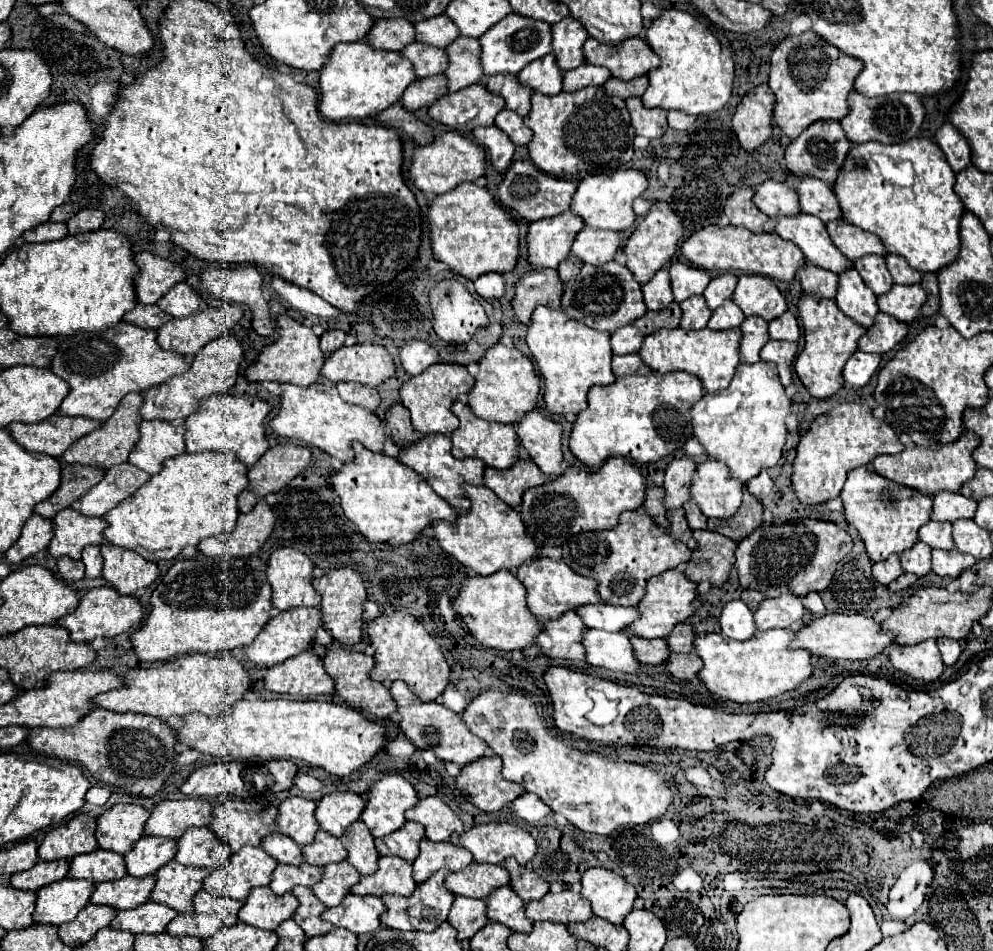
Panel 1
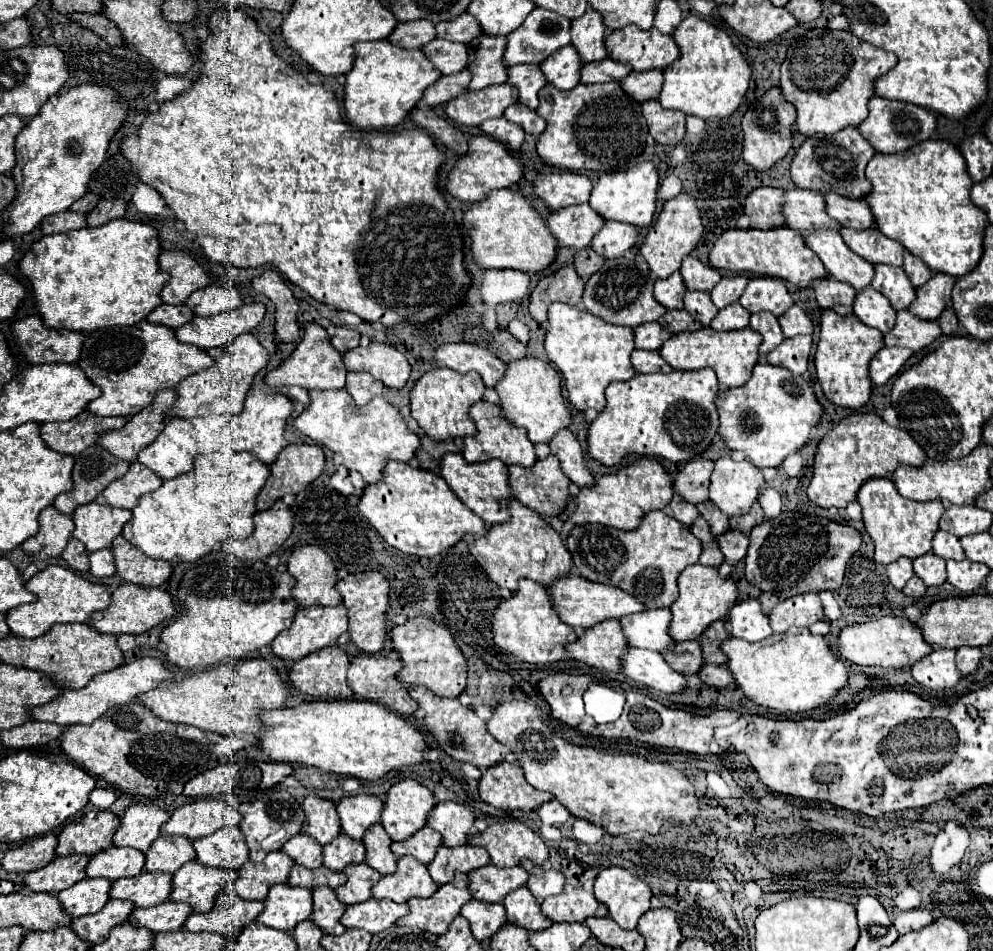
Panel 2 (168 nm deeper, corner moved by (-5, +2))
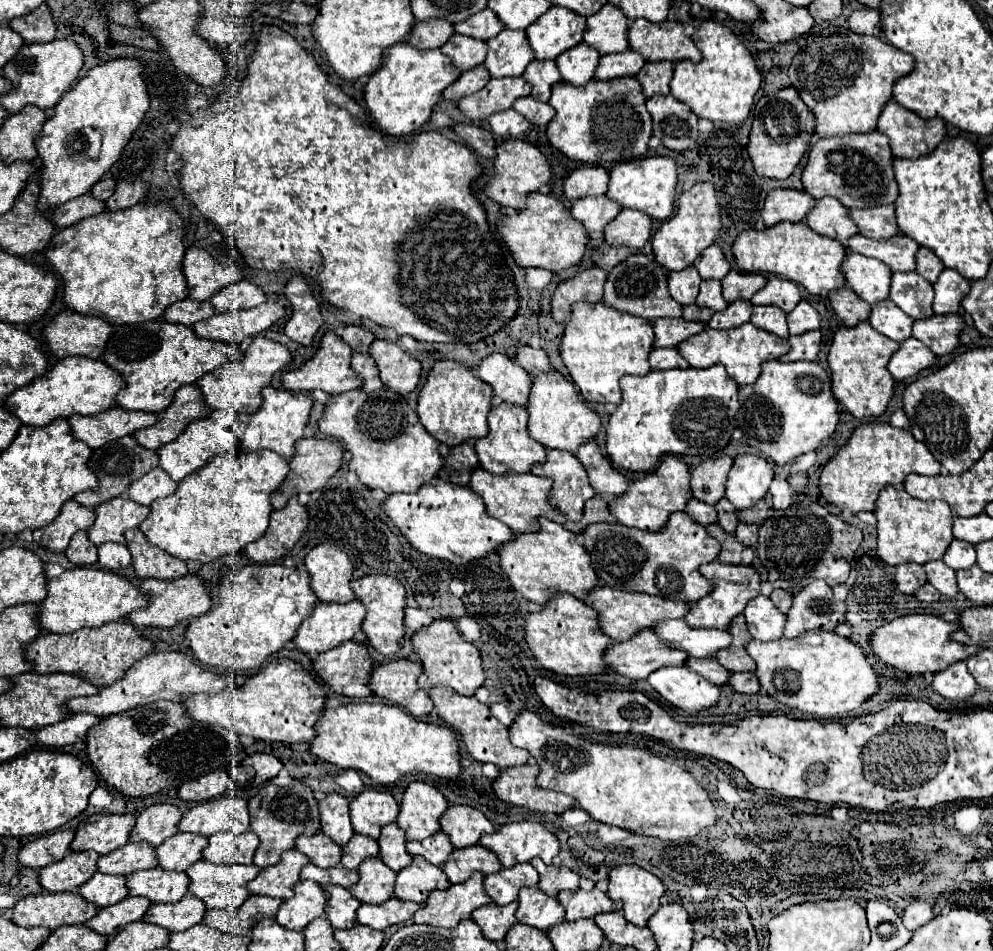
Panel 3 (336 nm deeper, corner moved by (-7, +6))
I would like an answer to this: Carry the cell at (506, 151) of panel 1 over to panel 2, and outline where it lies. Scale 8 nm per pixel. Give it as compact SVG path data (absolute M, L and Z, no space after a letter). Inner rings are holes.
M505 117L487 119L487 121L481 125L481 129L483 129L485 135L489 135L491 139L503 143L503 145L505 145L507 149L511 149L511 151L519 151L519 147L523 145L523 135L525 135L525 131L523 131L519 125L507 121Z

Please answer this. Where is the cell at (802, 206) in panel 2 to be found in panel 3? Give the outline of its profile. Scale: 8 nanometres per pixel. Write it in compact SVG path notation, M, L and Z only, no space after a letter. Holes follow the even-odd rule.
M823 197L821 201L817 201L815 209L807 215L805 223L813 231L837 239L843 245L849 237L859 233L855 221L849 217L849 209L845 209L845 205L841 205L833 197Z

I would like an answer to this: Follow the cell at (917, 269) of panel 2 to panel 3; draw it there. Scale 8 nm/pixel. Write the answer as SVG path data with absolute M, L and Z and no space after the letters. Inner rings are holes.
M921 247L921 249L919 249L919 253L917 253L917 273L919 273L921 277L925 277L927 281L935 283L937 277L939 277L939 273L941 273L943 269L945 269L943 261L937 259L931 249L927 249L927 247Z

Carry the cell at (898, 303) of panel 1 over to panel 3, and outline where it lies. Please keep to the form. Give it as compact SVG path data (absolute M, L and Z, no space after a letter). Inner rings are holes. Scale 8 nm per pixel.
M943 269L939 275L935 287L935 301L933 301L933 311L935 315L949 315L949 313L959 313L961 301L965 295L969 295L969 285L965 277L961 277L953 269Z

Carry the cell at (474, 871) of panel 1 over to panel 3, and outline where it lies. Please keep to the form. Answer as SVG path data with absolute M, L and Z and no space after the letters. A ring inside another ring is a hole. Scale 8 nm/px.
M517 863L511 869L501 869L499 873L485 877L485 891L497 905L509 905L517 901L523 887L539 883L539 873L531 863Z

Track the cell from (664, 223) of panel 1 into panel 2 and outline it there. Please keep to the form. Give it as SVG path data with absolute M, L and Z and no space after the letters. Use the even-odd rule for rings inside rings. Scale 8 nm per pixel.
M679 193L677 197L665 201L663 211L659 213L657 221L651 225L649 233L645 235L645 239L643 239L641 247L639 247L639 253L649 263L653 273L659 279L665 279L665 277L669 277L673 271L677 271L681 267L681 259L687 257L695 249L701 235L703 235L703 223L701 223L699 209L693 203L693 197L687 195L687 193Z

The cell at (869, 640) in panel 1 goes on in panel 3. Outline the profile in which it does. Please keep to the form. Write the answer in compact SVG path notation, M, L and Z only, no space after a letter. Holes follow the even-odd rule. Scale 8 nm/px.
M905 615L883 627L879 627L871 637L871 649L877 659L905 673L939 673L957 661L967 661L971 657L969 649L951 639L951 633L959 631L959 623L943 621L935 615Z

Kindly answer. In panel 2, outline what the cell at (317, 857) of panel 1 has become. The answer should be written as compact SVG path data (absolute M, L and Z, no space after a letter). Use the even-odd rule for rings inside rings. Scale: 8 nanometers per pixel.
M341 833L331 843L323 847L323 865L333 871L343 871L349 863L361 863L365 859L365 847L361 841L355 841Z

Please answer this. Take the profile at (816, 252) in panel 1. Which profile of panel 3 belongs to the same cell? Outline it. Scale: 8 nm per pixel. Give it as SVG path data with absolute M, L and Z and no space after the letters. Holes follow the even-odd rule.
M847 251L843 261L843 273L847 285L869 305L889 299L889 285L893 273L885 263Z

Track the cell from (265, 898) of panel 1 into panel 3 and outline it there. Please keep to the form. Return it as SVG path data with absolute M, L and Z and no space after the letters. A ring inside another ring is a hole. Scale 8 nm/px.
M299 881L295 885L295 895L283 901L275 919L285 929L303 931L313 919L323 915L325 905L327 899L321 885L317 885L315 881Z

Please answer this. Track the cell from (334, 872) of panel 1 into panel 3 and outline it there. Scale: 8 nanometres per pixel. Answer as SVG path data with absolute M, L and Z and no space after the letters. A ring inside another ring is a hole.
M371 857L359 865L359 881L349 889L361 903L383 903L393 897L393 881L397 873L379 857Z

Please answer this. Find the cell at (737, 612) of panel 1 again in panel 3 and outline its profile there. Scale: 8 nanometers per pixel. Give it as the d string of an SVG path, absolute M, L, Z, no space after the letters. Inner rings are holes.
M759 595L751 599L743 611L747 619L747 627L753 635L753 639L759 641L771 641L783 637L783 627L787 621L787 615L781 613L773 601L765 595Z

